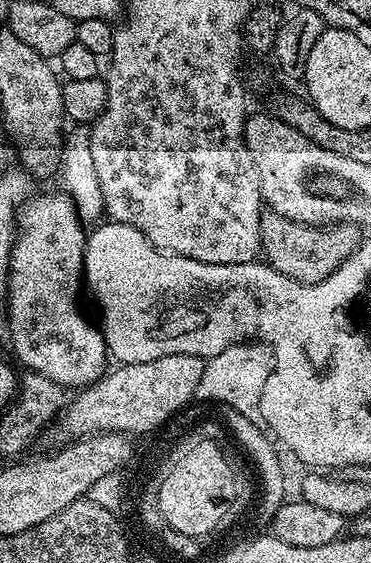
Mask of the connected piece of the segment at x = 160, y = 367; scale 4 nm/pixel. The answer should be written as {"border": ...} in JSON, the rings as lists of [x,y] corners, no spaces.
{"border":[[[174,354],[173,356],[161,356],[161,360],[149,360],[145,364],[129,364],[128,366],[116,365],[110,372],[104,373],[99,381],[91,386],[86,386],[78,391],[79,394],[70,399],[63,408],[63,413],[55,419],[53,431],[59,444],[78,442],[80,438],[91,438],[99,430],[125,429],[146,430],[155,423],[161,422],[170,414],[173,418],[174,409],[181,408],[181,403],[187,399],[191,390],[194,390],[198,381],[200,370],[203,369],[204,359],[188,354]]]}

